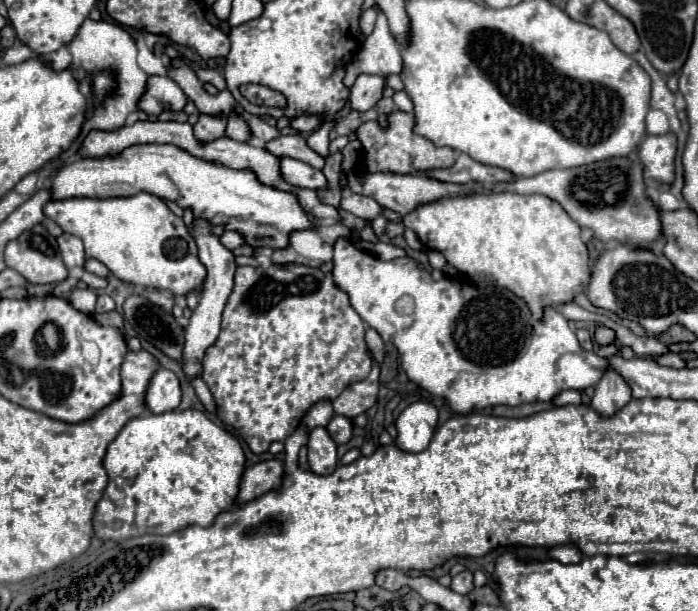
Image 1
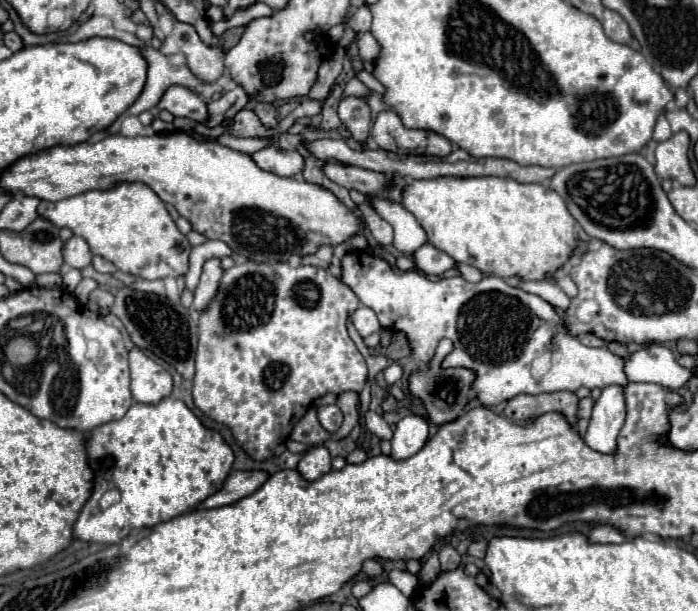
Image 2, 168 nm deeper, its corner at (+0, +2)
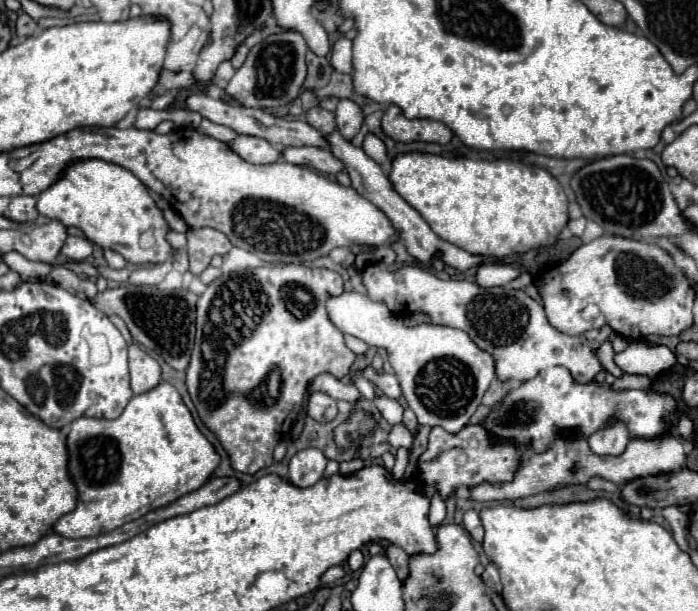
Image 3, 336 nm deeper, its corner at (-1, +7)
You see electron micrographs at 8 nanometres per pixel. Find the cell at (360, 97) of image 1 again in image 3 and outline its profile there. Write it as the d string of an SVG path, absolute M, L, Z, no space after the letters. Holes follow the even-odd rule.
M339 99L335 117L337 117L337 127L345 139L351 139L355 133L359 133L363 125L363 109L351 99Z

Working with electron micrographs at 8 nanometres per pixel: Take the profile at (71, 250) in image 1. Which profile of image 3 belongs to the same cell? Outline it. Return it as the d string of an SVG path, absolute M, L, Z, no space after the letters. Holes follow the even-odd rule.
M67 237L61 253L63 253L65 257L73 259L73 261L85 261L85 259L91 257L93 247L91 247L91 243L89 243L87 239L83 239L83 237Z

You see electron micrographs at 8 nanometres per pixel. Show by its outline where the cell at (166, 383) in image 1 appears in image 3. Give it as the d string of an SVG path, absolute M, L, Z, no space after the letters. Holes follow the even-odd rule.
M139 345L129 347L129 371L131 371L131 389L135 395L147 393L161 381L161 367L149 353Z

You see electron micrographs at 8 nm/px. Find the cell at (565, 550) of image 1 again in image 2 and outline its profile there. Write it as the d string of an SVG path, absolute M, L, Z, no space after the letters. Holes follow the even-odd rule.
M596 526L588 534L590 538L594 538L594 542L624 542L626 540L624 532L614 526Z

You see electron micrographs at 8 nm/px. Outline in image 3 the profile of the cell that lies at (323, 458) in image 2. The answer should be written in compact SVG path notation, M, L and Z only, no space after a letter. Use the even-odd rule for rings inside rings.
M303 449L289 461L289 481L297 487L315 485L327 467L327 457L319 449Z

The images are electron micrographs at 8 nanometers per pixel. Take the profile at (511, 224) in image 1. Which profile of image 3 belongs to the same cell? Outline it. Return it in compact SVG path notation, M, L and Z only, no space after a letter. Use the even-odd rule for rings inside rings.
M407 153L393 159L389 179L395 191L421 213L443 241L451 241L451 245L459 245L461 249L467 249L467 253L483 257L509 257L511 253L527 253L531 249L553 245L569 221L569 199L559 181L545 169L521 161L479 161L469 157Z

